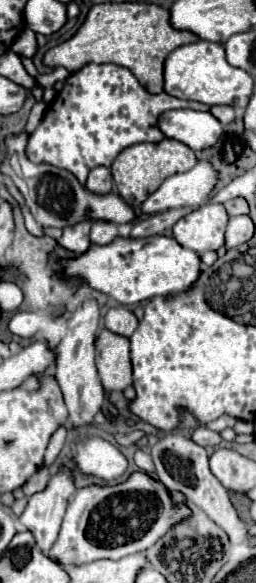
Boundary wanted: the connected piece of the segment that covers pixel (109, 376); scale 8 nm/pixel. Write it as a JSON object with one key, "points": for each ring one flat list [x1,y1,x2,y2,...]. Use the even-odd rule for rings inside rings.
{"points":[[103,330,97,338,95,360,97,360,101,384,107,392,125,390,127,386,133,384,129,340,125,336]]}

